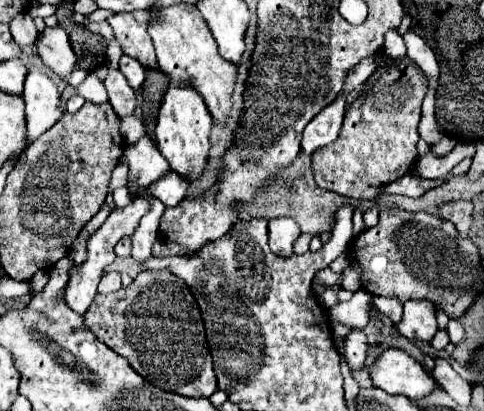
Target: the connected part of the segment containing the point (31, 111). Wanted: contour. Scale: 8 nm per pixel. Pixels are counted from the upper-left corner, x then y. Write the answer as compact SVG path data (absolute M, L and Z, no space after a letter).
M29 55L29 75L25 79L25 119L27 119L27 135L29 143L33 143L39 135L43 135L49 127L53 127L61 117L61 93L57 85L45 75L43 65L37 57Z

